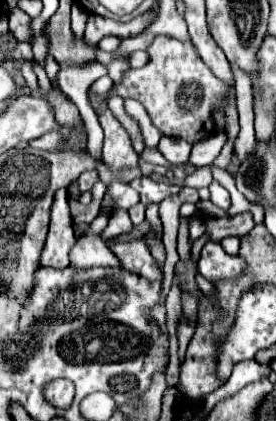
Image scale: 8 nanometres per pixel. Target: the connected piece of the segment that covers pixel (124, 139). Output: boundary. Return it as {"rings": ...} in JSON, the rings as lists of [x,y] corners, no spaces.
{"rings":[[[89,101],[95,109],[99,123],[105,131],[105,145],[103,145],[103,163],[107,163],[111,169],[127,169],[133,165],[135,151],[131,147],[129,135],[125,131],[117,131],[119,123],[111,115],[107,101]]]}

